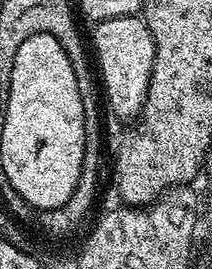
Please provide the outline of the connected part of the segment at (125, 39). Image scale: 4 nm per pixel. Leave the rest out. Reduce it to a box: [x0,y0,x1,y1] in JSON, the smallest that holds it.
[92,16,154,118]

